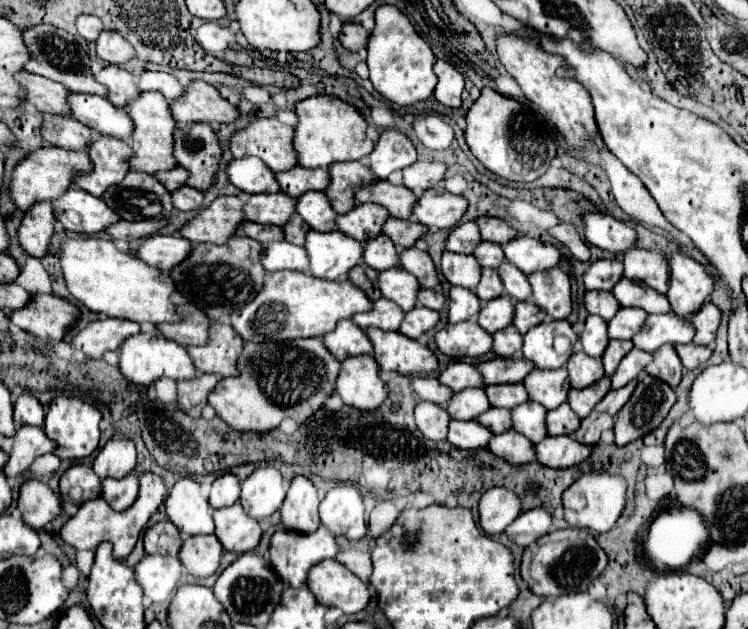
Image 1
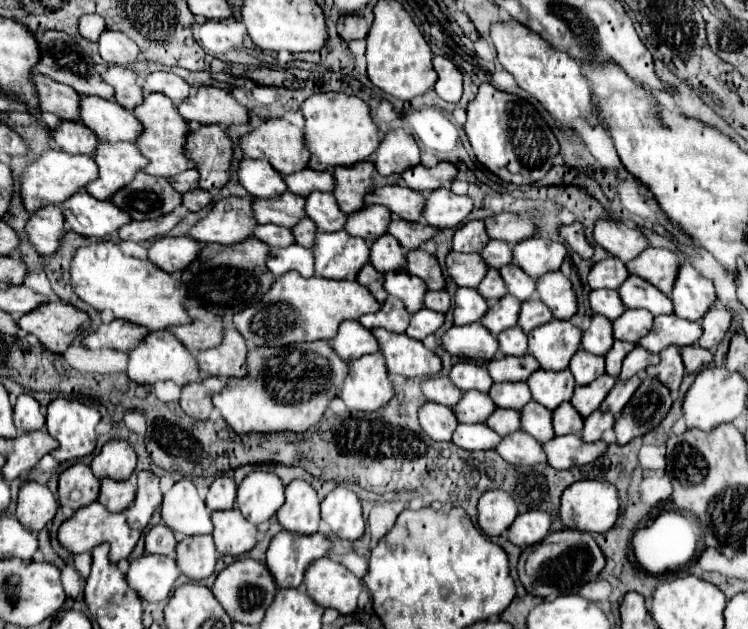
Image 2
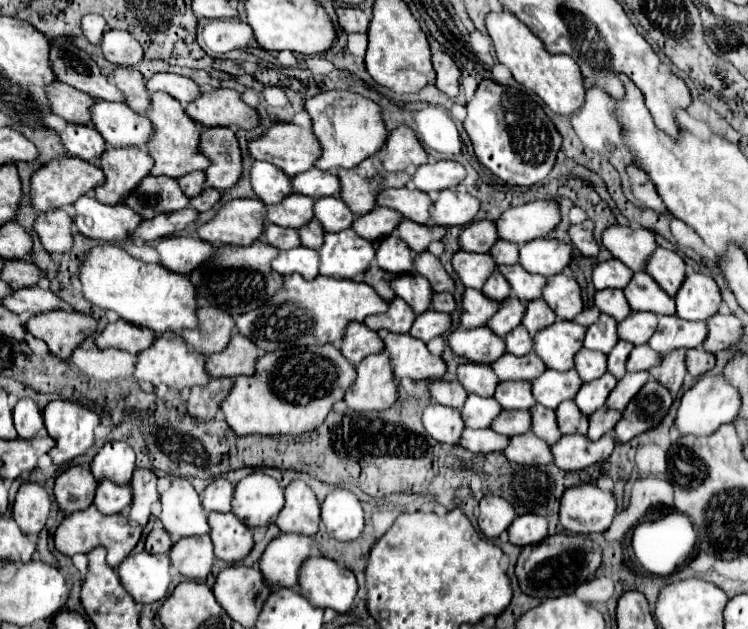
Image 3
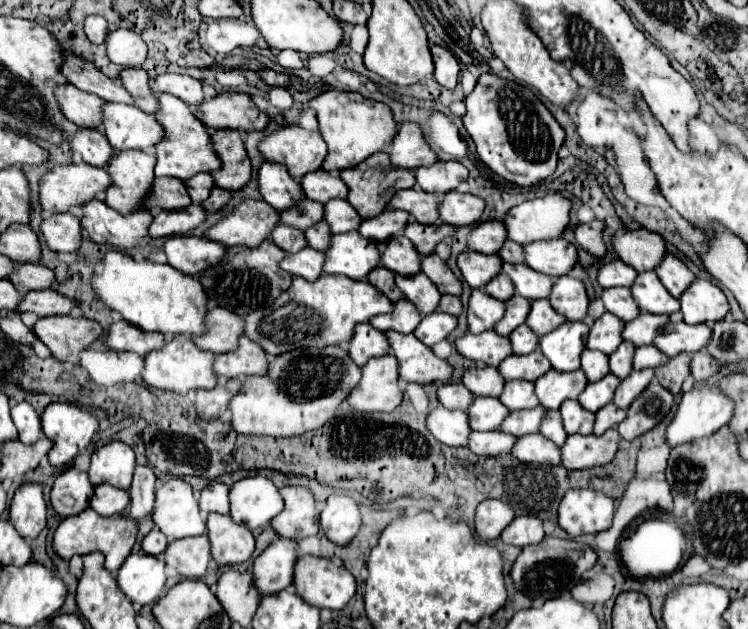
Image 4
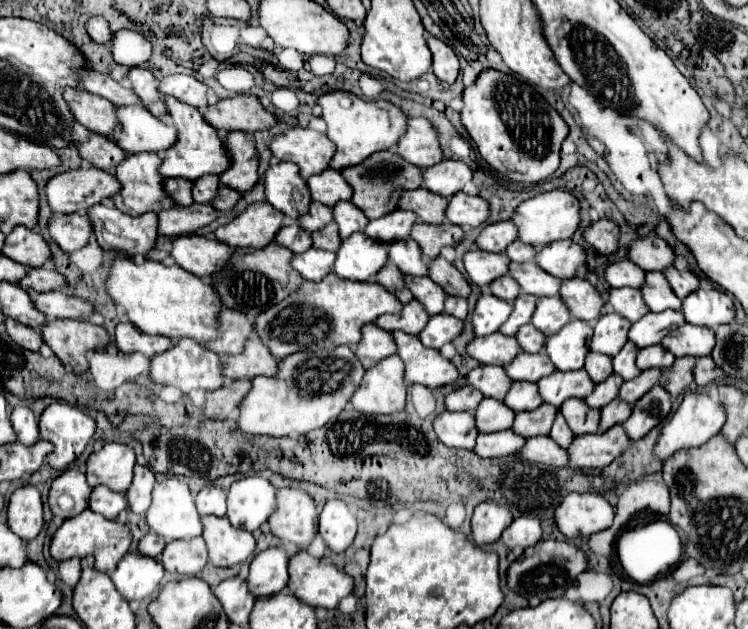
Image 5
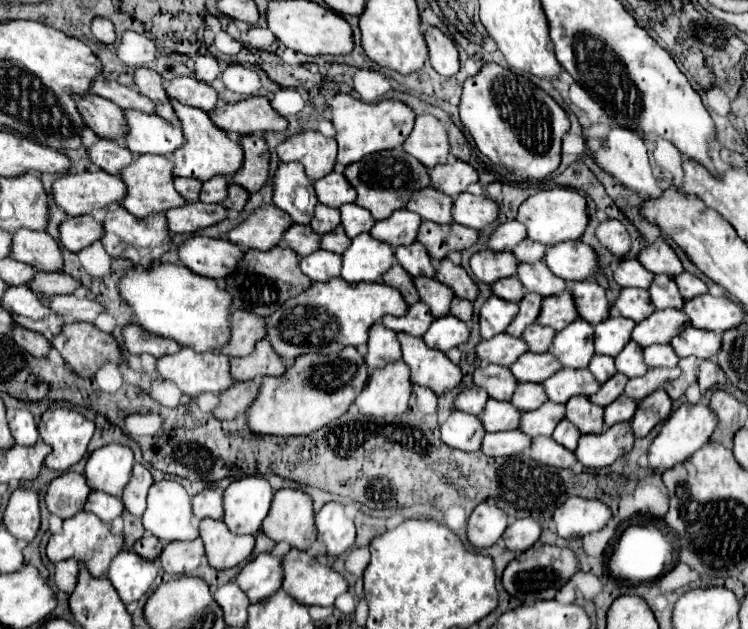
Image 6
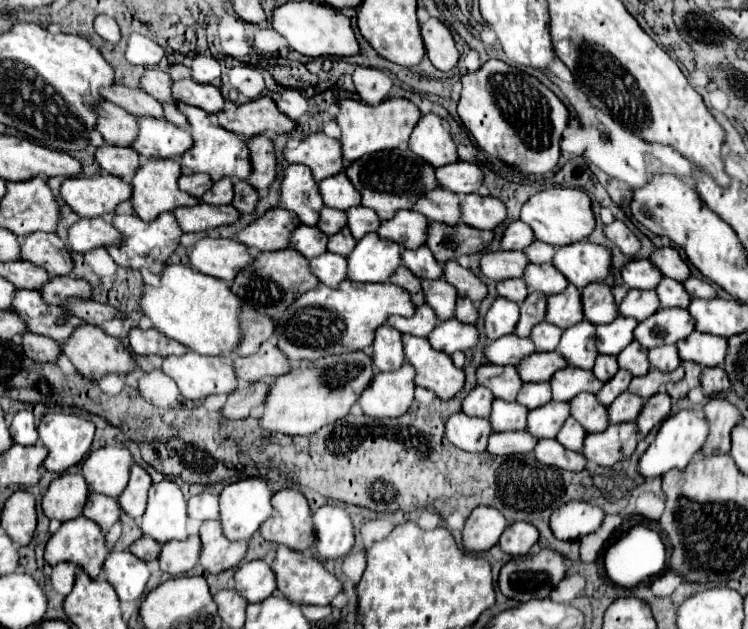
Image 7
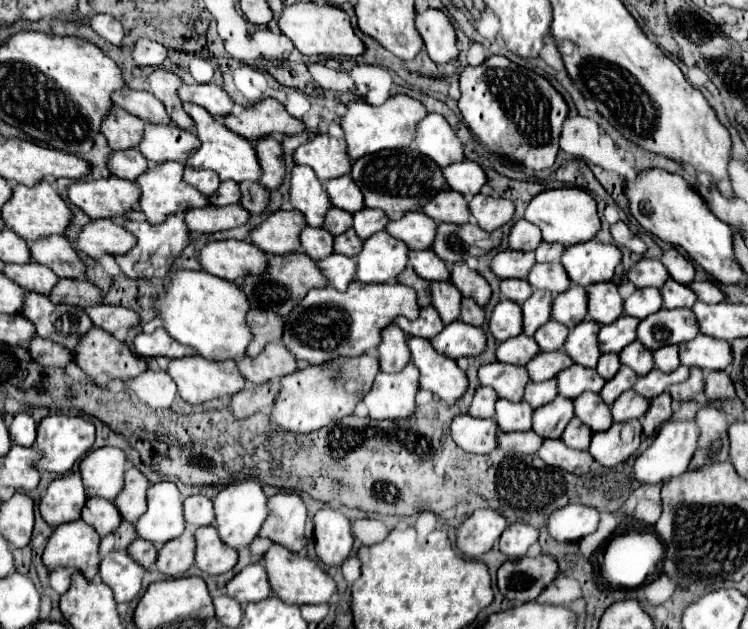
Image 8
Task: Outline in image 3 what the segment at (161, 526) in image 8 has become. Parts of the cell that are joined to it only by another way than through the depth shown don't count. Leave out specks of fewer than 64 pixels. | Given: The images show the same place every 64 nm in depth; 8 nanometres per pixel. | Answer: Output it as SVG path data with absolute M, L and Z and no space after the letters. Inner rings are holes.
M174 478L170 488L160 494L160 504L162 512L158 520L174 542L210 532L200 496L188 478Z

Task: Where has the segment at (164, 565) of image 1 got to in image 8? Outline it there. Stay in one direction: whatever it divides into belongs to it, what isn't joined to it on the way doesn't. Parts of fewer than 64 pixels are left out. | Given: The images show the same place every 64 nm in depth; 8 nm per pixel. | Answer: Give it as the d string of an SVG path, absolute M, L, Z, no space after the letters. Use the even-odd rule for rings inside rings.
M116 550L100 562L98 574L100 580L112 588L114 600L120 604L132 602L138 596L144 568L140 568L140 564L136 564L126 550Z

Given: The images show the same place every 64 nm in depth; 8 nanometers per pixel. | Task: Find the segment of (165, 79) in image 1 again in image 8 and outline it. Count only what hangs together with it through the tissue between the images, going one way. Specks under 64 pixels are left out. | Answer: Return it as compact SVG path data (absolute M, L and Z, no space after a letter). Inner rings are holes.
M212 82L192 84L192 86L184 84L180 88L180 98L182 102L196 102L198 106L206 108L216 118L226 118L234 108L234 100L224 92L224 88Z

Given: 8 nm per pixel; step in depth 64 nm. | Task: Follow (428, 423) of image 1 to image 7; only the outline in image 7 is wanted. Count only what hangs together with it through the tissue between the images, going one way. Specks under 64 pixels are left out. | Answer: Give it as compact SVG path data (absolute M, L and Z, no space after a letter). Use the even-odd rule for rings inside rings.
M458 412L446 422L446 438L456 448L466 452L486 452L490 434L492 426L486 418L472 418L464 412Z

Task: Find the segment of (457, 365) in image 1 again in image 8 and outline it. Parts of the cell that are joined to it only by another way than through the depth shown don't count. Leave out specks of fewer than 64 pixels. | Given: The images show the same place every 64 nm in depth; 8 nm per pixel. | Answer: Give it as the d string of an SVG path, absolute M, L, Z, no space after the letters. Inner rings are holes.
M504 362L482 366L478 376L482 386L494 388L500 398L506 398L510 402L520 402L524 396L524 388L530 382L524 366L512 366Z

